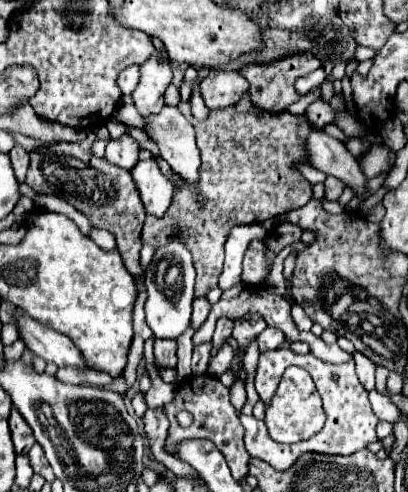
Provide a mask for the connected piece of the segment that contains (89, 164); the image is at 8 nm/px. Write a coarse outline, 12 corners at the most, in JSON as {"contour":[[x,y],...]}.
{"contour":[[83,143],[29,153],[27,185],[115,235],[127,271],[144,280],[145,207],[127,169]]}

